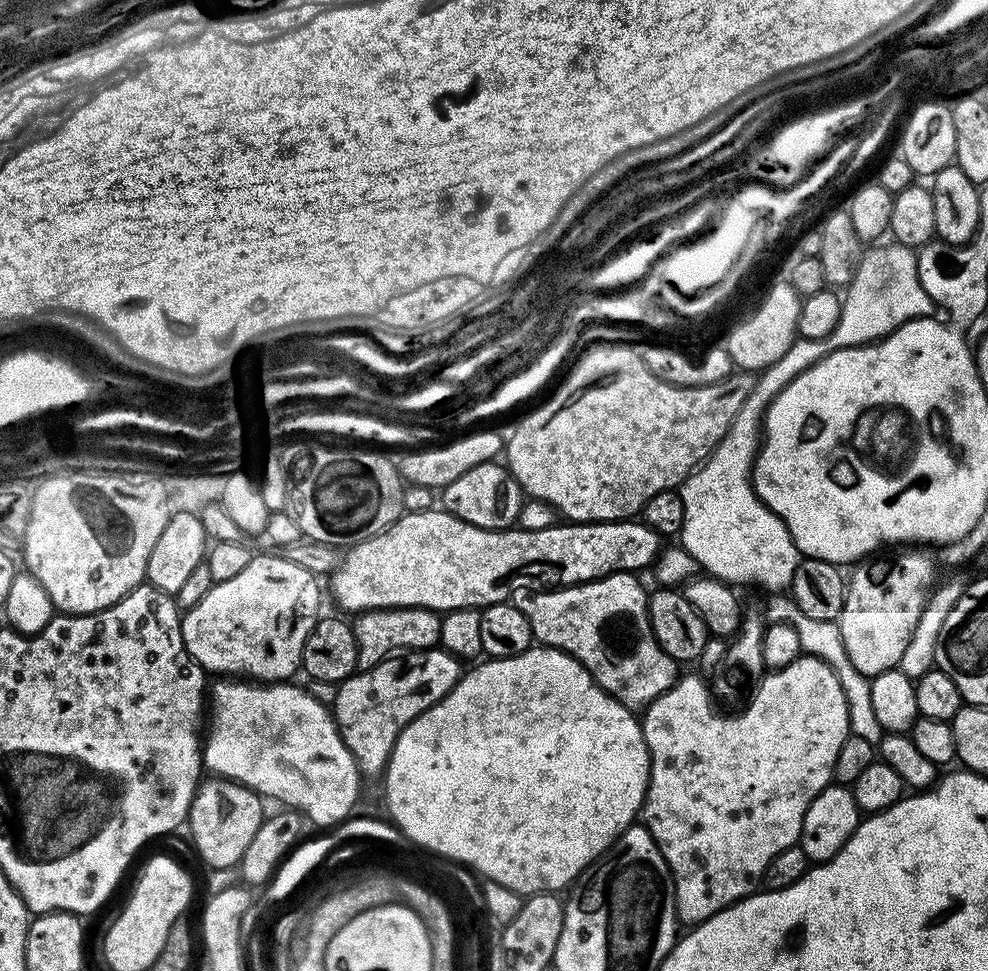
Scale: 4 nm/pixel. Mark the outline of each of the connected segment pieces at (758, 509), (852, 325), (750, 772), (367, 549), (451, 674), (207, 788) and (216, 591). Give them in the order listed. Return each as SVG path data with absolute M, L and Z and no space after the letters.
M751 399L742 402L742 410L738 410L730 430L726 430L726 434L708 455L707 460L680 485L678 491L682 506L686 506L686 518L679 539L682 541L682 547L707 575L733 586L761 584L762 587L769 588L769 593L780 594L791 589L794 570L798 570L802 557L798 546L794 546L794 538L790 538L790 530L786 530L782 518L771 512L752 489L752 463L755 462L762 443L758 435L762 428L762 416L759 411L756 413L754 404Z
M895 242L889 245L889 248L869 247L872 249L869 252L867 249L861 255L858 270L842 296L840 321L834 333L834 340L832 336L821 340L793 340L790 350L786 350L786 354L782 354L778 362L774 362L756 376L757 389L768 388L767 395L774 397L786 386L790 386L790 382L794 382L798 374L814 367L819 360L831 354L834 344L836 348L861 348L864 344L883 340L894 329L901 328L907 320L923 320L933 315L934 302L930 294L922 290L922 282L918 278L916 252Z
M801 654L785 668L769 671L755 685L754 691L747 697L748 705L737 716L716 712L716 704L712 701L707 686L704 685L705 677L697 675L681 675L670 690L663 692L642 712L644 741L648 747L648 793L644 796L642 823L650 830L662 858L666 858L672 875L672 885L676 891L676 919L684 926L695 926L704 920L709 920L723 908L729 908L731 904L737 904L745 896L751 896L757 891L766 866L770 866L770 862L778 858L782 850L797 847L807 808L825 787L833 783L834 761L838 758L838 750L842 750L842 742L846 742L846 738L850 735L846 694L842 694L842 685L838 683L838 677L834 675L831 666L822 662L817 656Z
M408 510L386 530L360 544L353 544L343 553L339 566L330 576L330 595L336 601L339 611L344 614L377 612L380 608L428 608L437 614L453 612L459 608L483 610L492 604L505 603L516 587L529 583L528 576L532 576L533 585L540 584L536 586L548 590L574 587L619 572L640 574L643 568L651 569L655 565L661 551L662 538L640 518L593 524L554 522L542 530L513 526L495 532L470 526L470 522L462 522L462 518L454 518L443 510Z
M437 646L417 652L393 654L378 666L357 671L349 680L343 680L337 690L334 719L342 742L349 748L361 773L376 772L376 769L388 766L400 731L414 718L418 718L426 710L430 710L430 706L434 706L442 698L446 698L446 694L450 694L450 690L454 690L461 675L461 661Z
M208 778L197 787L188 811L186 828L192 831L192 840L206 863L214 868L237 867L241 863L246 848L265 820L263 803L265 801L260 793L232 780Z
M253 555L246 570L241 570L227 582L213 583L206 598L183 613L180 625L184 645L205 673L217 672L215 675L220 678L243 678L248 682L274 684L291 681L295 677L292 675L301 671L306 638L310 638L310 630L314 630L317 621L321 581L310 570L289 560L287 555L274 555L278 556Z

